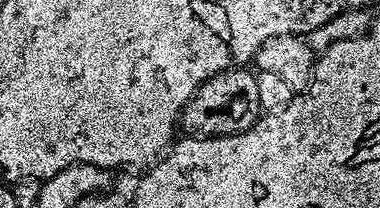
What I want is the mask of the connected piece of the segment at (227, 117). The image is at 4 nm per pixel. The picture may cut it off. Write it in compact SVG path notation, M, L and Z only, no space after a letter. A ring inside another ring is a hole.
M247 68L222 70L205 80L197 92L185 104L183 115L179 118L182 133L188 138L216 138L240 134L259 121L261 111L257 100L257 80Z

